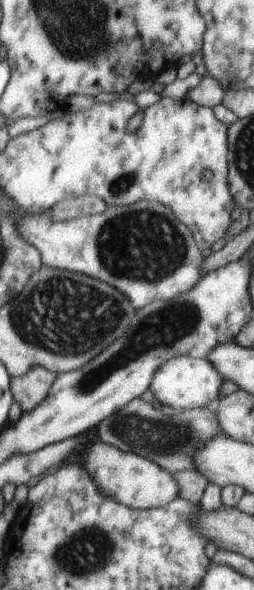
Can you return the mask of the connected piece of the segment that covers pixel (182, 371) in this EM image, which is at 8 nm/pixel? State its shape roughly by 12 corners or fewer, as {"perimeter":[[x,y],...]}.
{"perimeter":[[180,357],[160,366],[150,392],[171,410],[218,403],[222,373]]}

